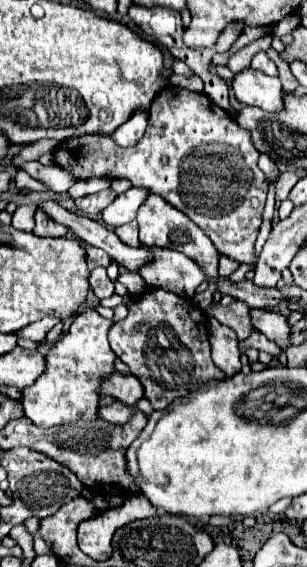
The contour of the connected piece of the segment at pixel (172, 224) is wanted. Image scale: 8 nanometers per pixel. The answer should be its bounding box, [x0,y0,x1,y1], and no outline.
[138,194,220,288]

